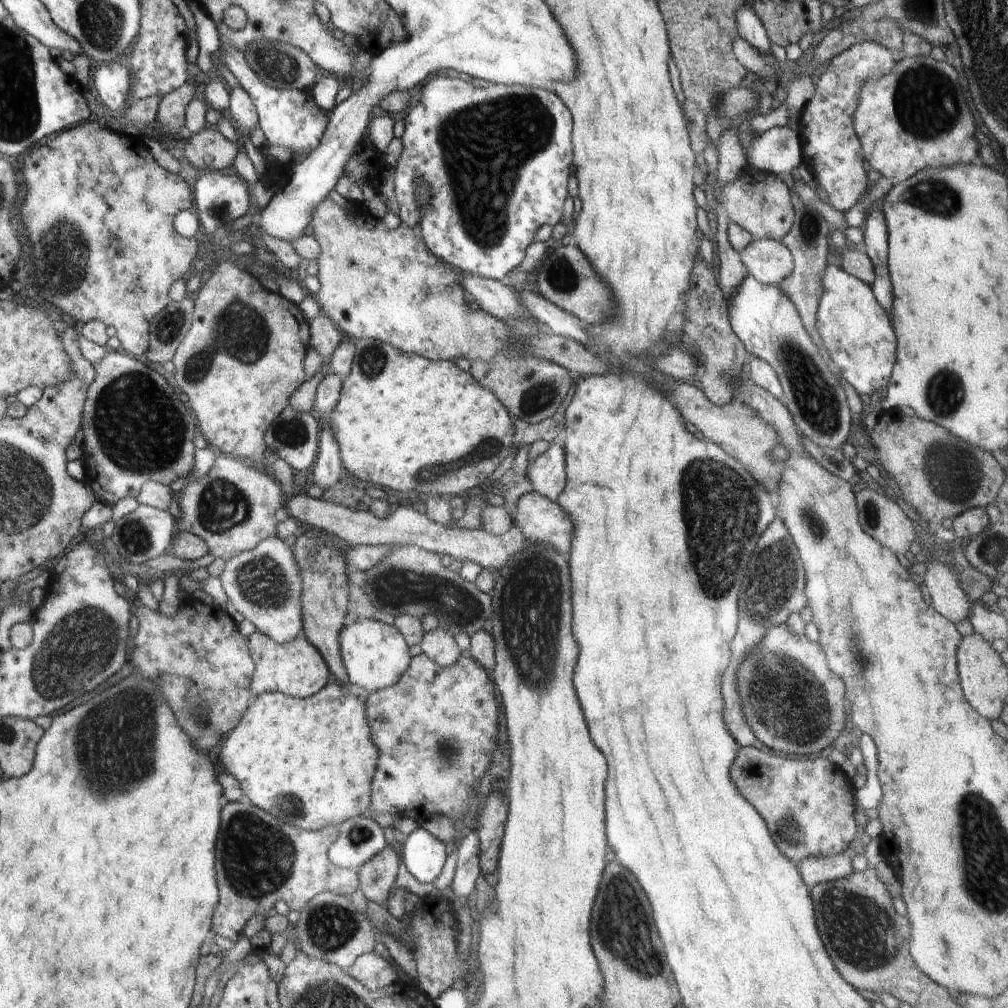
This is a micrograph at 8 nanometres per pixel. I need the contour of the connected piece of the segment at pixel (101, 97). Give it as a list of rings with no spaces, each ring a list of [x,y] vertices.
[[[111,62],[94,64],[91,72],[92,89],[100,102],[110,110],[118,110],[128,94],[128,70]]]

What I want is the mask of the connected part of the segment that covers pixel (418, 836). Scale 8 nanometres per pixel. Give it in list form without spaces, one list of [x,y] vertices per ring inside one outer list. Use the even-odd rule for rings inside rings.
[[[419,827],[401,848],[401,861],[418,882],[441,885],[439,875],[447,858],[444,843]]]

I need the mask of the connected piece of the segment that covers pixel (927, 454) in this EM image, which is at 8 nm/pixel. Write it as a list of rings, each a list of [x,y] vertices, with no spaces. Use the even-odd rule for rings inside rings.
[[[883,409],[869,436],[878,462],[899,485],[900,497],[932,528],[970,508],[985,508],[997,498],[1006,478],[990,454],[956,440],[938,424],[924,421],[906,409]]]

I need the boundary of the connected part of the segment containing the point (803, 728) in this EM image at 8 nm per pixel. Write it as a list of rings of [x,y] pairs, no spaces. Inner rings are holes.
[[[785,624],[774,626],[762,641],[747,655],[742,670],[738,670],[738,686],[742,686],[742,696],[748,700],[748,720],[756,738],[772,750],[782,750],[790,754],[810,754],[821,752],[849,728],[848,701],[845,698],[843,681],[830,671],[827,659],[819,642],[808,641],[805,636],[791,634]]]

